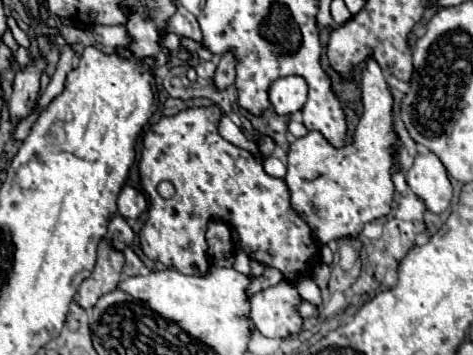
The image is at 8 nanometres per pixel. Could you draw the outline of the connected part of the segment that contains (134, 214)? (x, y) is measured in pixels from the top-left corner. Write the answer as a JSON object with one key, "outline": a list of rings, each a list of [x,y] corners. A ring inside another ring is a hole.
{"outline":[[[127,185],[117,199],[117,207],[125,219],[137,219],[147,209],[147,199],[139,189]]]}

